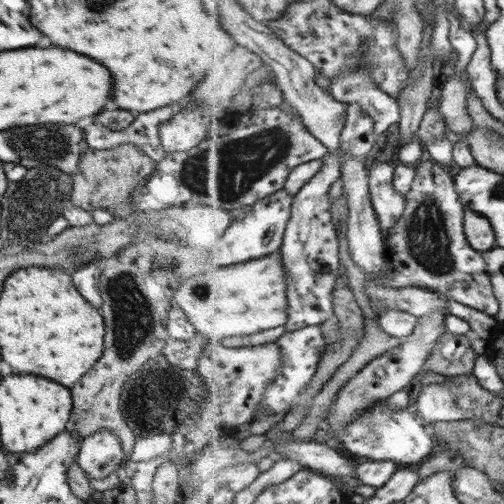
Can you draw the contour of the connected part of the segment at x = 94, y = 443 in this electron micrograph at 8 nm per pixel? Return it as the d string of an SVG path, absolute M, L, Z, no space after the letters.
M99 430L81 439L75 461L87 479L109 476L125 460L117 434Z

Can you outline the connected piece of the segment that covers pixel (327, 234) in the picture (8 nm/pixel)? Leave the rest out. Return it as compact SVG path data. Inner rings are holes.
M335 154L323 157L323 170L318 172L296 195L292 206L292 219L280 249L288 276L289 320L285 332L307 326L320 325L335 317L333 290L340 274L339 236L332 214L333 201L329 190L341 178L341 160Z

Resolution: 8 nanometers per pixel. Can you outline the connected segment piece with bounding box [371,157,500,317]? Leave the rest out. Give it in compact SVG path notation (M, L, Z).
M429 157L415 167L413 186L406 194L408 204L386 238L386 274L371 280L393 289L428 287L492 317L497 316L500 302L495 296L485 257L469 245L465 235L466 208L459 201L453 170Z

